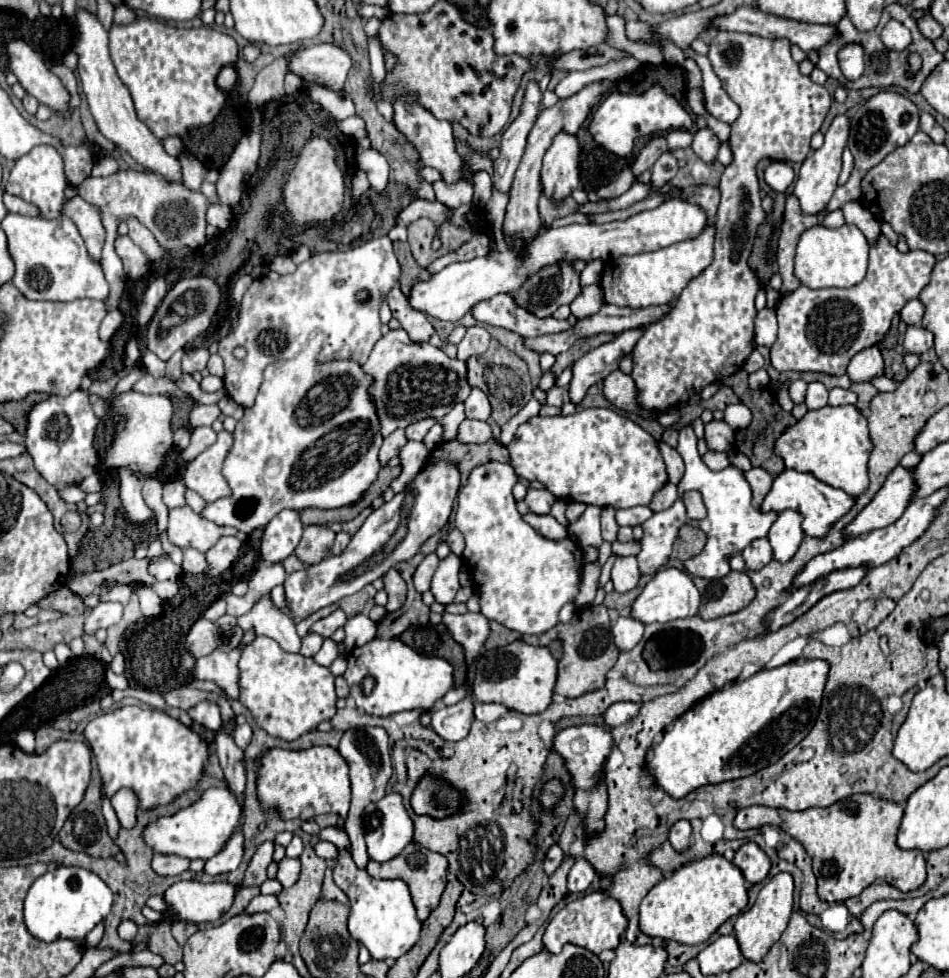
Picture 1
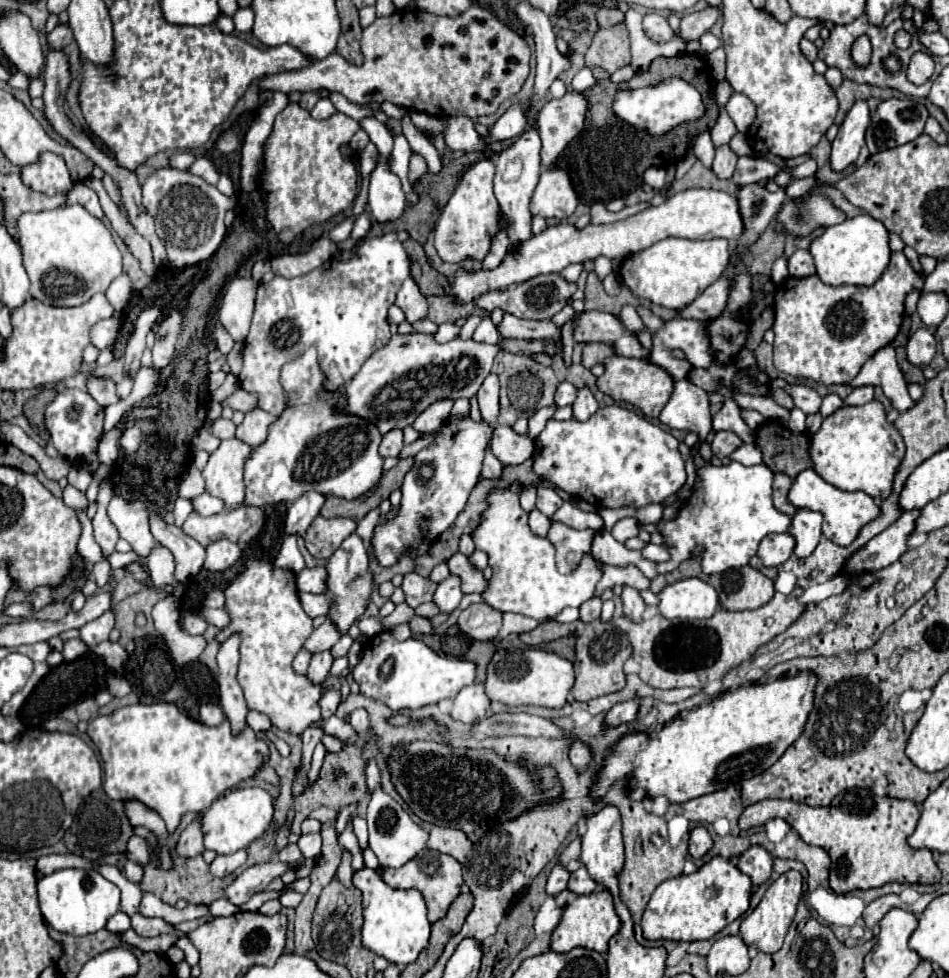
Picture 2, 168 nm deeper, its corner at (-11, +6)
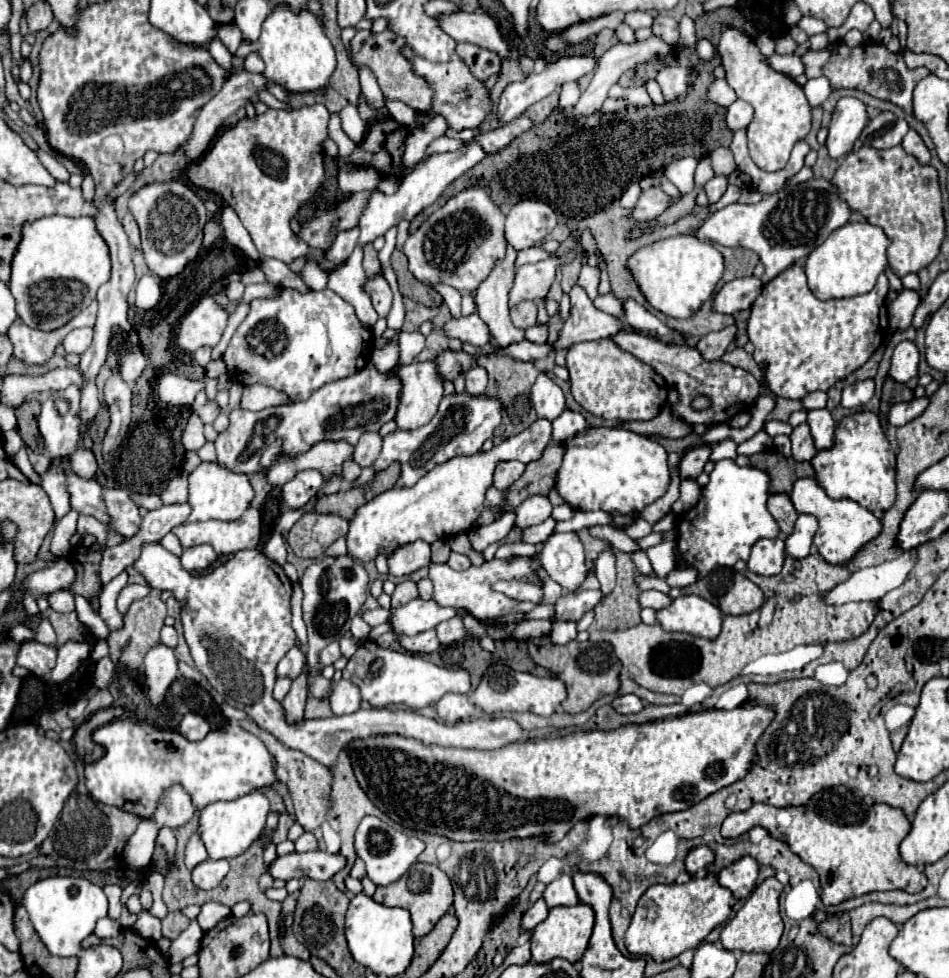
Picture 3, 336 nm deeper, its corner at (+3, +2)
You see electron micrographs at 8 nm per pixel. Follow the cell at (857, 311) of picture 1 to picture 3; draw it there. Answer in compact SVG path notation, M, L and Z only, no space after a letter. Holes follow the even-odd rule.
M800 265L788 267L766 283L752 305L748 337L756 347L756 363L764 365L770 391L778 397L802 399L812 391L828 391L834 383L862 367L886 335L888 289L888 279L880 273L870 293L820 301L808 289L806 273Z

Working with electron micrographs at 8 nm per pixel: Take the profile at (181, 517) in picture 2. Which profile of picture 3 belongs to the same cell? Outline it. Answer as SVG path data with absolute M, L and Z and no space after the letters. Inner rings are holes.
M166 533L164 537L162 537L162 541L160 541L168 551L172 551L174 555L182 555L182 547L180 547L180 541L176 539L176 535L174 533Z

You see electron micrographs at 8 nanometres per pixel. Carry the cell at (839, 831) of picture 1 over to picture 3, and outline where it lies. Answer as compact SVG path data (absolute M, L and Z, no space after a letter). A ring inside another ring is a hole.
M830 787L820 793L816 793L806 805L802 807L772 807L766 803L756 803L748 811L730 813L722 823L722 837L736 839L744 835L752 827L764 827L774 839L784 841L796 855L802 857L808 865L816 869L820 875L822 885L822 903L824 905L838 905L850 897L858 897L870 891L890 891L890 889L902 889L908 893L920 893L926 887L926 875L920 873L914 865L906 865L900 857L900 843L908 835L910 825L906 815L890 805L866 805L864 801L856 801L856 795L846 787Z

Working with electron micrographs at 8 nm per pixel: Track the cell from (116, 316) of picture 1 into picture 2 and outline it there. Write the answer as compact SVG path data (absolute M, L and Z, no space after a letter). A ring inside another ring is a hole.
M102 319L90 329L90 343L96 349L104 349L116 335L118 335L120 323L116 319Z

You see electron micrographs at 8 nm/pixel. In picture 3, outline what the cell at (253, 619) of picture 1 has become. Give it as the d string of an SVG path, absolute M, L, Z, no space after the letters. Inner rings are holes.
M278 677L278 679L276 679L274 697L276 697L278 701L282 701L282 699L284 699L284 695L286 695L286 693L288 693L288 689L290 689L290 683L292 683L292 679L290 679L290 677Z

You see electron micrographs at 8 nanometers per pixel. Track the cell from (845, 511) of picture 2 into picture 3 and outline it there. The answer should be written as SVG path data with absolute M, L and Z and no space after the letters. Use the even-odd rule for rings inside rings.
M812 477L796 479L790 491L790 499L798 513L808 513L818 519L820 527L814 535L814 545L818 547L818 553L828 563L846 563L862 545L866 545L870 539L874 539L880 533L880 527L882 527L880 519L872 511L868 511L866 507L858 505L852 499L838 499L838 501L830 499Z

